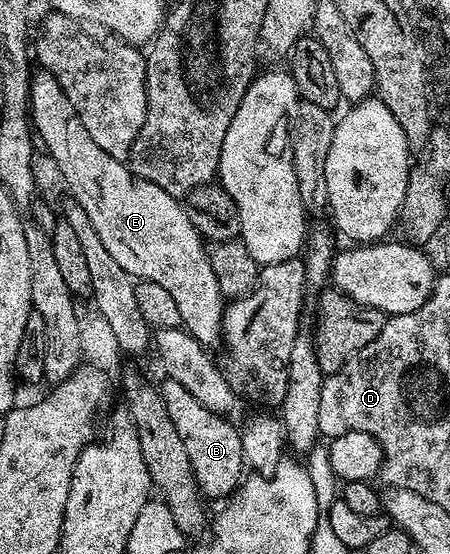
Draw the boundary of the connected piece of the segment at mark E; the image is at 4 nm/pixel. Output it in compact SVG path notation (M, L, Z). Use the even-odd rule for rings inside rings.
M42 68L36 69L31 75L30 124L38 141L43 141L44 148L51 153L64 184L71 189L68 190L70 197L75 198L81 208L85 208L89 220L93 220L93 228L97 228L97 236L101 236L101 244L109 248L113 260L117 260L117 264L121 264L121 268L125 268L132 279L161 284L161 288L165 288L165 292L169 292L169 296L173 296L177 303L183 321L182 329L192 334L201 345L218 347L223 337L225 299L207 259L207 246L191 222L188 207L180 199L165 192L165 188L136 178L126 161L105 152L105 148L99 148L93 136L85 132L85 124L81 124L61 84L57 84L55 77Z

